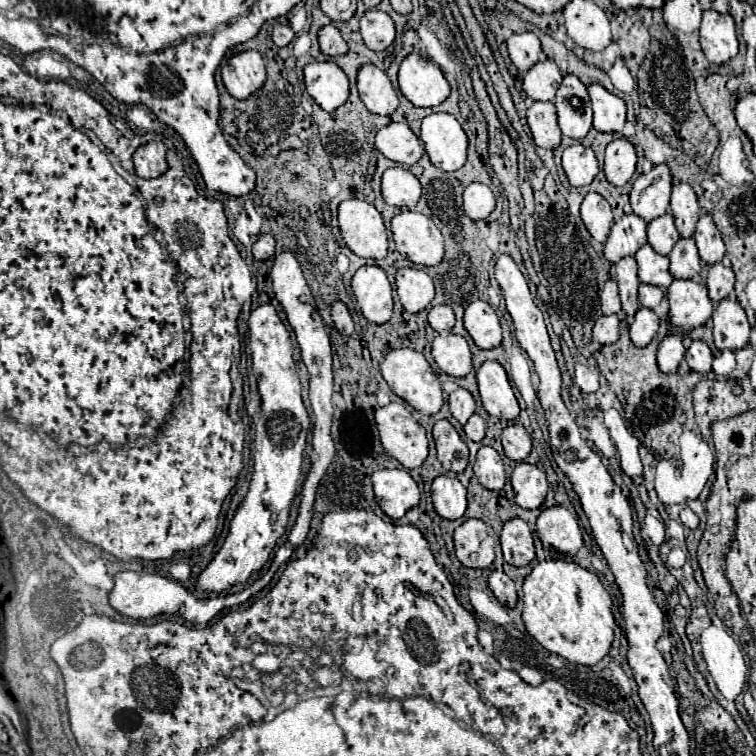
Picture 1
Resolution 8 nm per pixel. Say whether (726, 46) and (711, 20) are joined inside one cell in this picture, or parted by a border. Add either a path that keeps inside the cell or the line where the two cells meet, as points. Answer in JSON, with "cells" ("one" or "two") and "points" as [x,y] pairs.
{"cells":"one","points":[[721,45]]}

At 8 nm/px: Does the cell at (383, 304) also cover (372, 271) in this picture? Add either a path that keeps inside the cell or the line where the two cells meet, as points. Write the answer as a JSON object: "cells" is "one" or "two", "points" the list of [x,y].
{"cells":"one","points":[[372,289]]}

